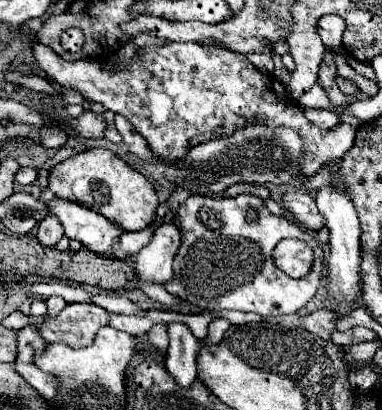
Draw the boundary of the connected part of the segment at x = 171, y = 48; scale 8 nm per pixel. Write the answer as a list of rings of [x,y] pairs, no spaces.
[[[30,39],[30,51],[34,55],[36,65],[52,81],[58,81],[66,89],[74,89],[74,91],[82,93],[84,99],[88,99],[92,103],[100,103],[112,113],[124,115],[134,125],[134,129],[148,141],[148,147],[152,149],[152,153],[166,163],[174,163],[176,159],[180,159],[188,153],[188,149],[190,149],[188,139],[190,137],[196,137],[196,135],[206,133],[206,131],[214,131],[220,125],[224,127],[222,137],[226,137],[226,135],[232,135],[234,131],[238,131],[246,125],[254,125],[250,119],[256,115],[264,117],[264,121],[262,121],[264,125],[270,125],[270,127],[272,125],[286,125],[286,127],[292,127],[294,131],[298,131],[298,135],[304,139],[304,157],[302,157],[300,165],[302,165],[302,173],[306,177],[316,175],[318,169],[328,159],[342,159],[344,153],[350,151],[352,143],[354,143],[356,129],[352,125],[340,123],[336,129],[330,129],[330,131],[318,129],[314,123],[308,123],[308,119],[304,119],[304,113],[288,97],[286,87],[276,77],[270,79],[268,75],[254,69],[254,65],[242,53],[234,53],[234,51],[228,51],[228,49],[222,49],[216,45],[168,43],[162,47],[140,47],[136,51],[136,55],[130,61],[124,61],[118,71],[114,71],[114,69],[110,69],[94,59],[64,61],[52,49],[38,43],[36,39]]]

